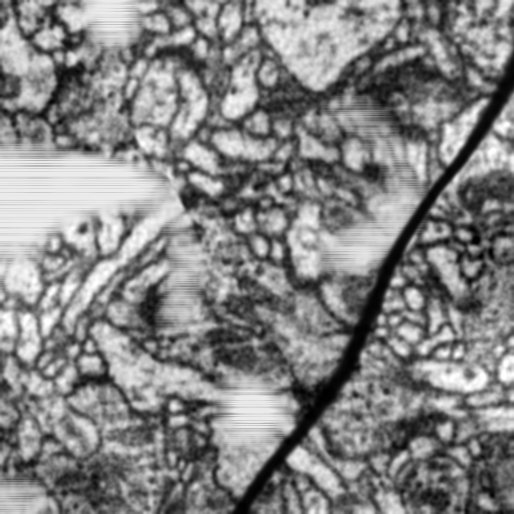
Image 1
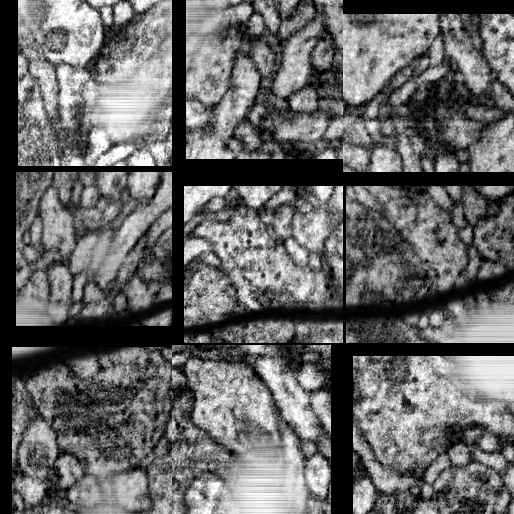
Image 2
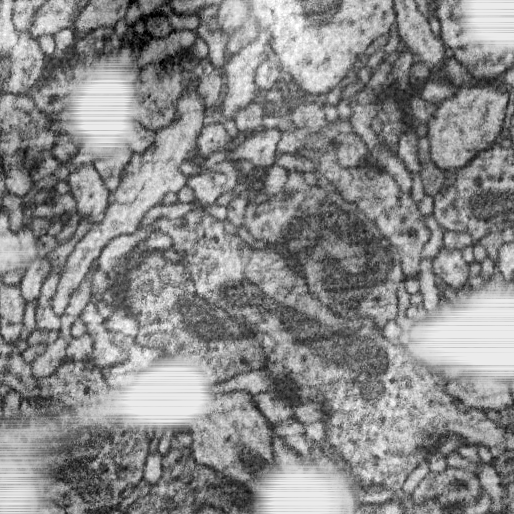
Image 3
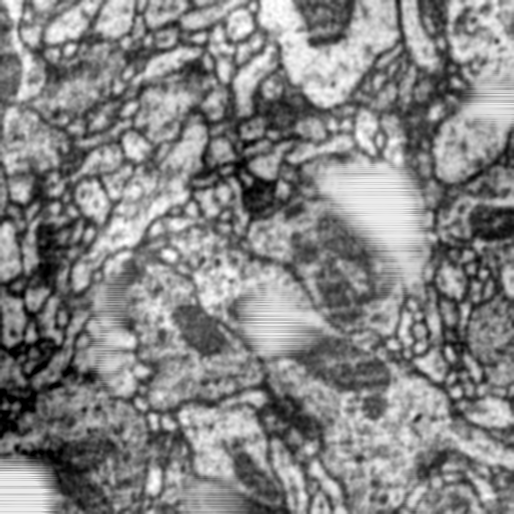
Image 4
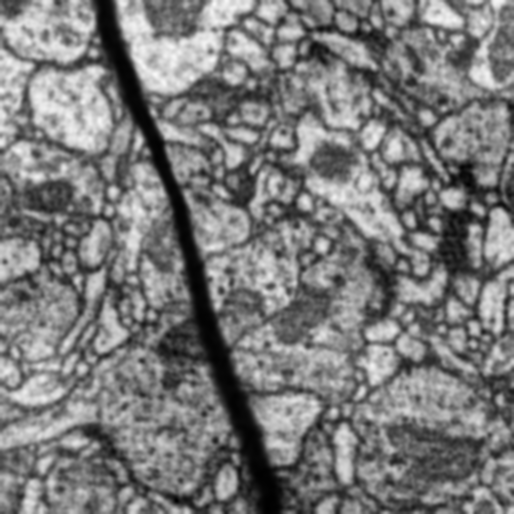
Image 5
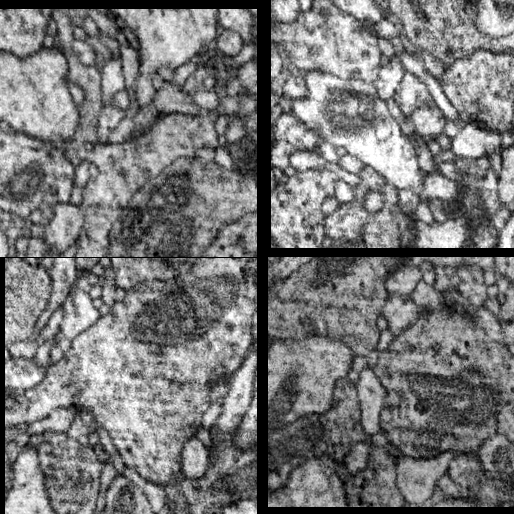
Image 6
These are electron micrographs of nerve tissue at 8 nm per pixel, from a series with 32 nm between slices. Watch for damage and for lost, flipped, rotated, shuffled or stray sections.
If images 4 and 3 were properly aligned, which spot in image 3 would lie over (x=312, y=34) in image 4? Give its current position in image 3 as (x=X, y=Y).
(x=305, y=18)

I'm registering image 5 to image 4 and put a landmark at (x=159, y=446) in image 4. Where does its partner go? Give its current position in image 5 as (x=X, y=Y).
(x=337, y=437)

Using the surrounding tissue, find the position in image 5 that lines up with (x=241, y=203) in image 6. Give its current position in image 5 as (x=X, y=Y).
(x=233, y=232)

